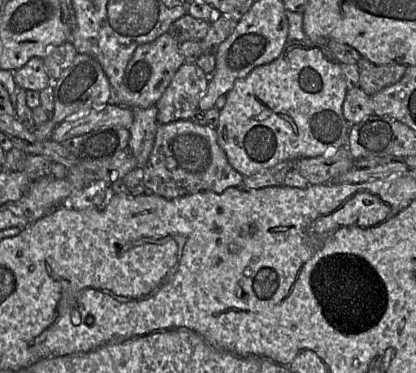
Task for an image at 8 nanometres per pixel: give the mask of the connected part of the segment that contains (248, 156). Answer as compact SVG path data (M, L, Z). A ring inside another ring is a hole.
M307 38L288 39L274 61L257 66L248 75L235 81L233 88L227 93L225 105L220 109L216 127L218 144L232 167L244 177L282 161L318 157L347 146L351 127L343 116L343 102L347 91L341 64L326 44L316 44Z

